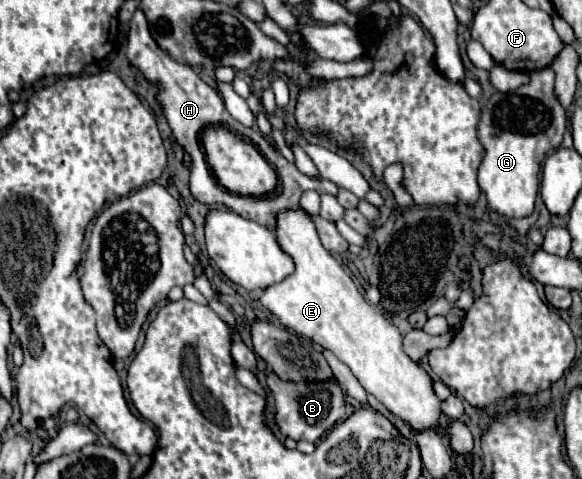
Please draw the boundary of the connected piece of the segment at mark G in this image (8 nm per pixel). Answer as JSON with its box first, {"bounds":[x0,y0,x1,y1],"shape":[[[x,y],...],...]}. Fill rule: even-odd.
{"bounds":[478,67,566,217],"shape":[[[550,67],[530,73],[530,81],[510,93],[494,93],[482,111],[478,125],[480,143],[486,149],[478,169],[478,185],[490,209],[508,217],[526,217],[534,211],[538,175],[550,149],[560,147],[566,131],[566,111],[554,95],[554,71]]]}

